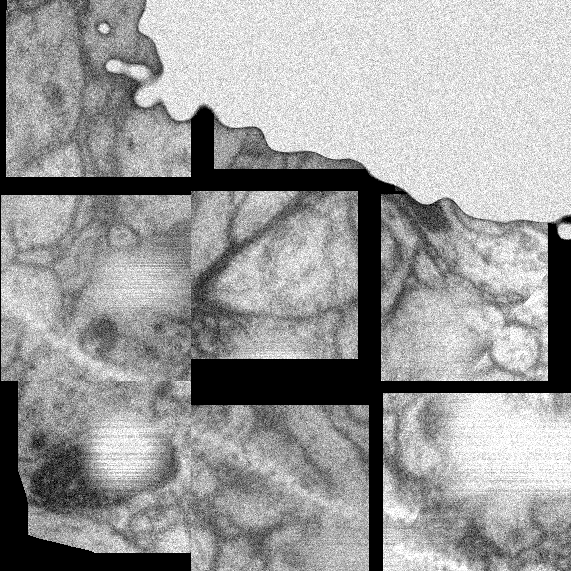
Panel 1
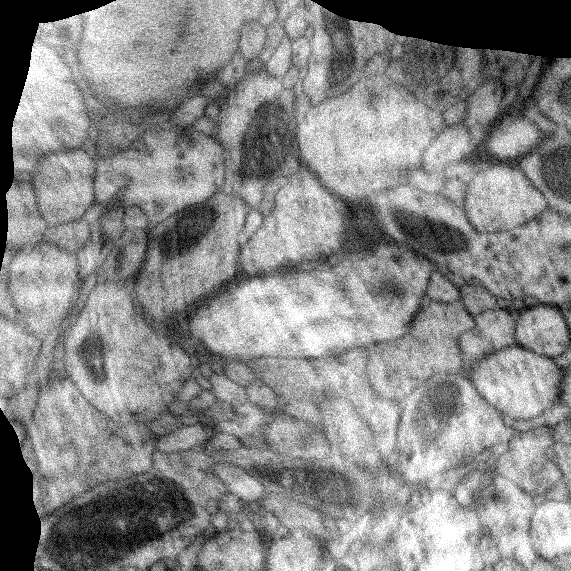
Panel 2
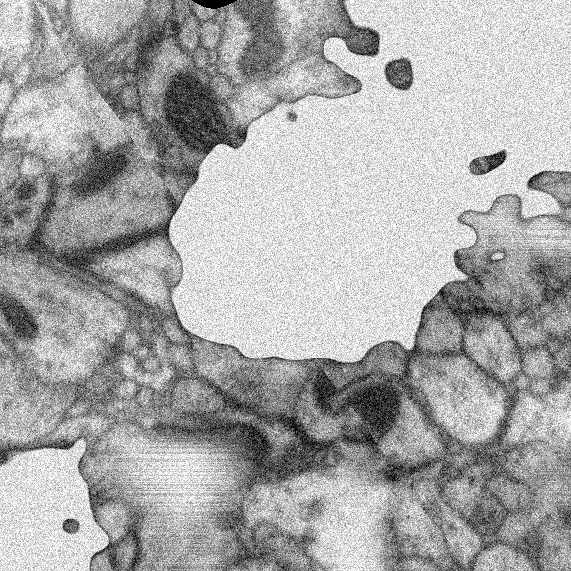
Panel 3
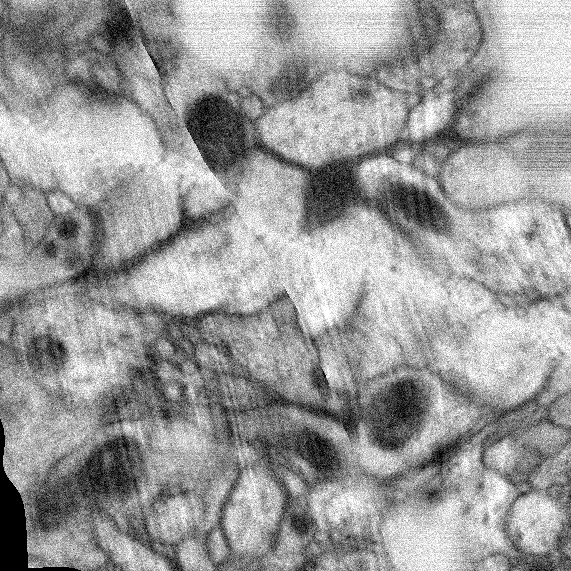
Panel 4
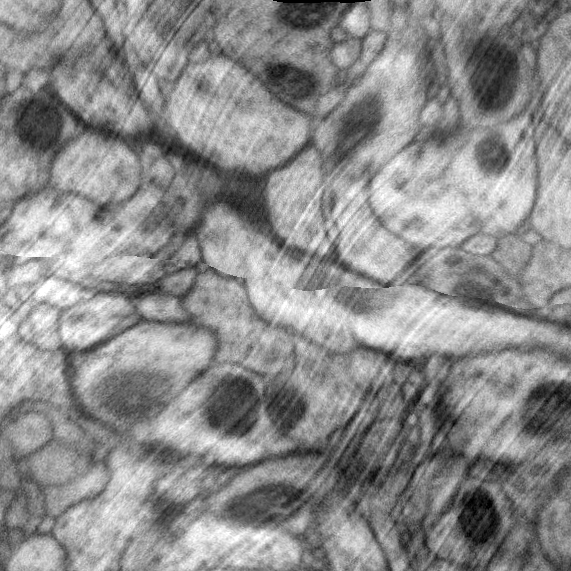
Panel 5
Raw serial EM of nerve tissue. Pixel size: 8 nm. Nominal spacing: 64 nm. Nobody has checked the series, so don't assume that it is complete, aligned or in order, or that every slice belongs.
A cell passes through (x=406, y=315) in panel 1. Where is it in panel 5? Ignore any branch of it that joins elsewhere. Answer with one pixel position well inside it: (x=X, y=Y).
(x=224, y=303)

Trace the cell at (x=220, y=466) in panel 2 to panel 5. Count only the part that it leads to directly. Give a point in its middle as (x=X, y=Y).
(x=452, y=474)

